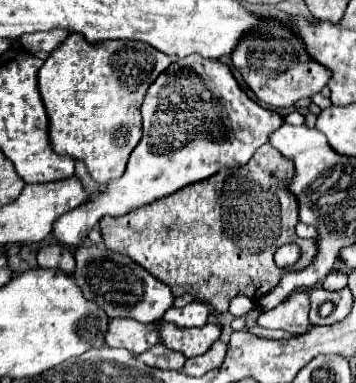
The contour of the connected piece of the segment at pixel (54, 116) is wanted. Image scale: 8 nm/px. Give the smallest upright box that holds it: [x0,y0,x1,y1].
[38,34,172,184]

